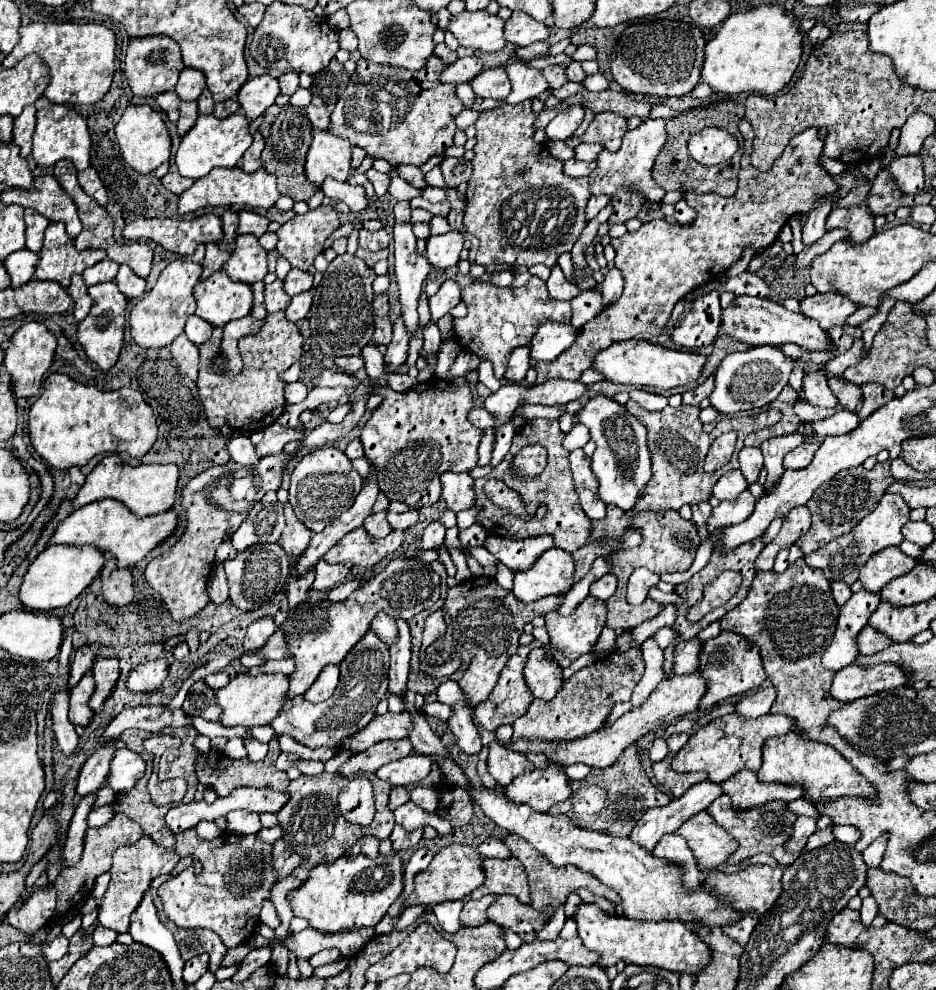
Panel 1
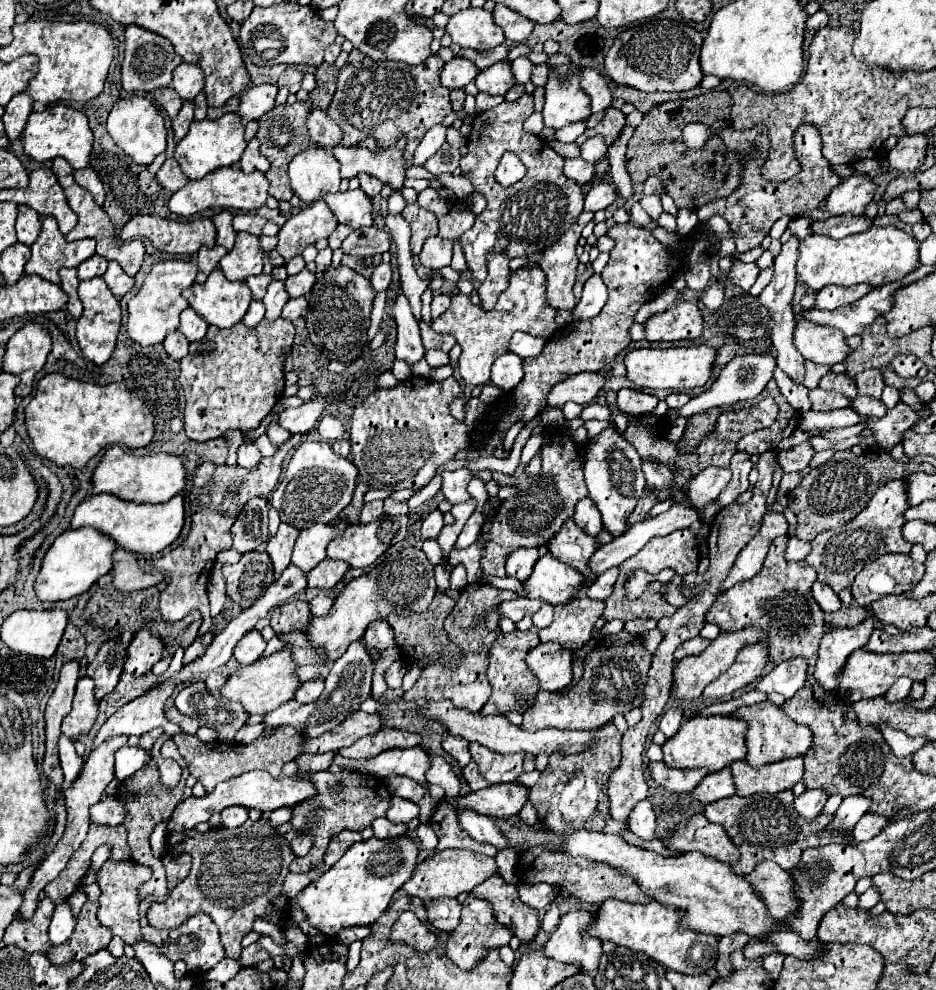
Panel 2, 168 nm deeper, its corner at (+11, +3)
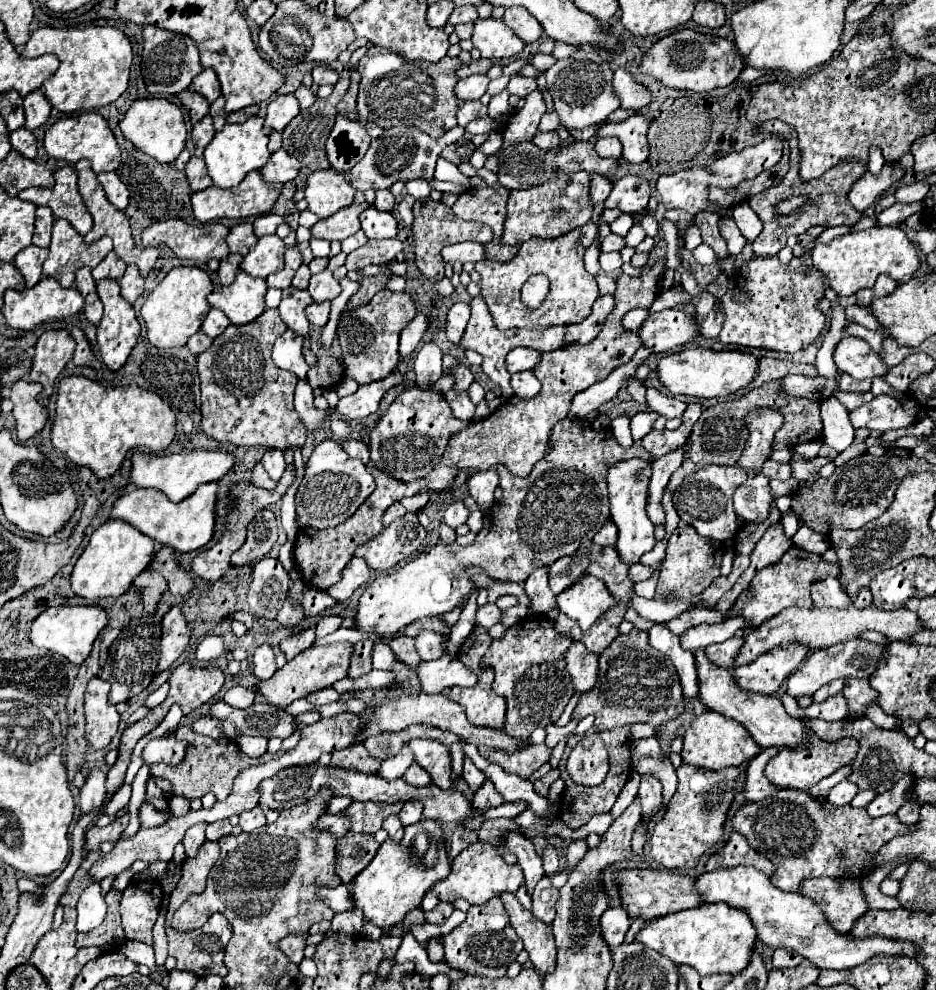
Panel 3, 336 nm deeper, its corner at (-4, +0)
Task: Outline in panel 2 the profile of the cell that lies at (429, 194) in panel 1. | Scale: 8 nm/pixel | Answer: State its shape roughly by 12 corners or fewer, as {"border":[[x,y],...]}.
{"border":[[434,189],[418,193],[418,205],[440,221],[440,237],[458,241],[474,225],[468,203],[444,201]]}

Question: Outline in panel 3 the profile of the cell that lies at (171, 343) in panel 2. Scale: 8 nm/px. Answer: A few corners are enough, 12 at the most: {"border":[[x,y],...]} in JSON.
{"border":[[203,332],[189,338],[191,354],[201,354],[211,346],[211,338]]}

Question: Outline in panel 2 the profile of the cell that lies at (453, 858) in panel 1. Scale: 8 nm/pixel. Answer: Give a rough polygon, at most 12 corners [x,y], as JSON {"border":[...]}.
{"border":[[444,849],[418,863],[404,891],[458,897],[498,871],[492,857]]}

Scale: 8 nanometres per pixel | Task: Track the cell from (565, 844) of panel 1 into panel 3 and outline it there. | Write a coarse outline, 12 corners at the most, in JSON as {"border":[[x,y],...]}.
{"border":[[747,866],[703,872],[703,902],[749,914],[757,942],[847,970],[917,946],[837,934],[813,900]]}

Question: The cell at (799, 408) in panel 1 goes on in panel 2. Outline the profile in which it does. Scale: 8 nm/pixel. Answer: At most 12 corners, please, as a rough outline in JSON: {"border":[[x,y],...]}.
{"border":[[814,389],[814,411],[834,411],[850,405],[850,397]]}

